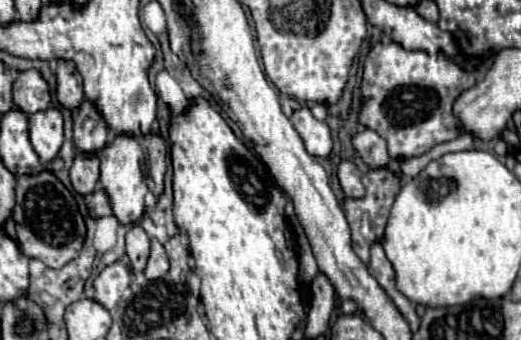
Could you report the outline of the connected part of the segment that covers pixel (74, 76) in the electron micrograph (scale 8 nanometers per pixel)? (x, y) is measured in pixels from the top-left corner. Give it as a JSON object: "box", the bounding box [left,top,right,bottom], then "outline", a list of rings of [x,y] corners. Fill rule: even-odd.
{"box":[57,60,85,110],"outline":[[[59,60],[57,64],[57,100],[67,110],[77,110],[85,100],[81,76],[71,62]]]}

